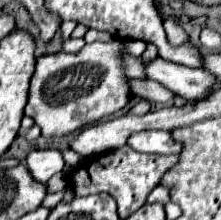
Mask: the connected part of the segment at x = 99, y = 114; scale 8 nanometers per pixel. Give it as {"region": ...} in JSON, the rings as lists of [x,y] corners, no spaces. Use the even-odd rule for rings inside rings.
{"region":[[[111,40],[107,44],[85,44],[77,54],[59,52],[37,58],[25,116],[31,116],[35,120],[45,138],[57,138],[67,136],[89,122],[97,122],[123,110],[131,100],[129,78],[121,62],[123,54],[125,52],[121,42]]]}

